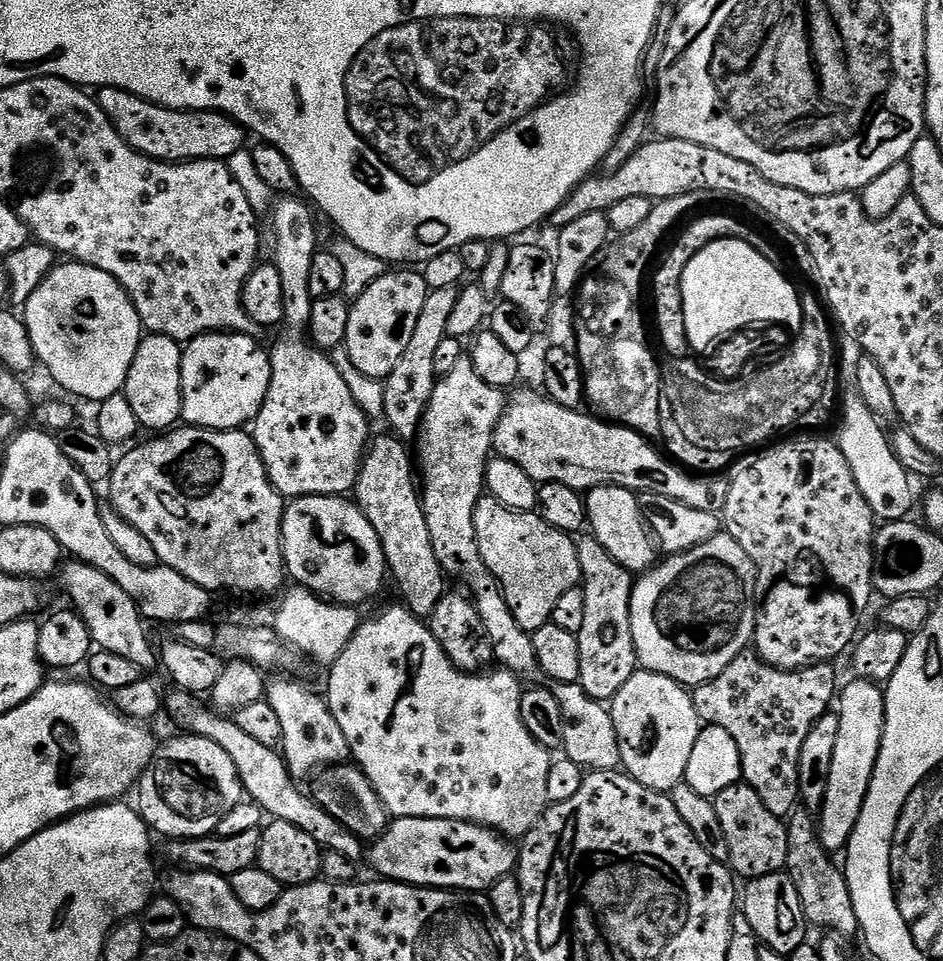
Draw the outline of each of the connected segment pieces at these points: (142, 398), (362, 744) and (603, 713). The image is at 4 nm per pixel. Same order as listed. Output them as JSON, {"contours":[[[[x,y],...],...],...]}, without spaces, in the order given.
{"contours":[[[[145,335],[134,354],[134,362],[130,362],[130,374],[122,395],[130,402],[134,414],[138,414],[141,429],[149,428],[152,434],[171,429],[182,416],[181,345],[165,336]]],[[[403,606],[388,608],[385,612],[378,613],[373,620],[365,619],[354,634],[354,638],[346,646],[346,650],[342,650],[340,657],[332,663],[329,671],[332,673],[328,676],[328,692],[326,691],[328,709],[334,714],[338,726],[342,726],[342,734],[346,734],[348,750],[355,767],[364,771],[378,798],[384,803],[389,817],[468,820],[472,824],[481,824],[483,828],[493,829],[505,838],[523,838],[548,811],[550,805],[546,798],[546,777],[550,774],[553,753],[543,748],[530,734],[530,730],[522,726],[521,681],[507,670],[492,671],[488,670],[483,674],[458,671],[450,662],[450,658],[446,658],[442,646],[438,646],[434,634],[428,632],[427,623]]],[[[579,684],[551,685],[558,706],[562,706],[564,719],[563,755],[578,762],[578,766],[588,772],[615,772],[621,767],[618,730],[614,730],[614,718],[607,703],[590,698]]]]}

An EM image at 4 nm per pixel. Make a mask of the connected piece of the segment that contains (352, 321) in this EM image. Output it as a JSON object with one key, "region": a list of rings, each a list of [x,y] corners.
{"region":[[[388,270],[382,278],[378,278],[360,296],[351,301],[346,322],[346,338],[343,347],[350,354],[350,362],[362,374],[381,382],[398,366],[398,358],[406,354],[406,346],[410,346],[410,337],[414,335],[414,326],[418,322],[418,314],[422,314],[422,306],[426,306],[429,294],[428,283],[416,270]]]}

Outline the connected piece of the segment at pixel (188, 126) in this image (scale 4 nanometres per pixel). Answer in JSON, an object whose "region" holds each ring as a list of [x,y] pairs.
{"region":[[[102,88],[95,93],[102,114],[118,130],[118,134],[136,152],[152,160],[187,162],[190,160],[228,161],[235,152],[245,151],[246,133],[242,125],[220,112],[179,112],[163,108],[117,88]]]}

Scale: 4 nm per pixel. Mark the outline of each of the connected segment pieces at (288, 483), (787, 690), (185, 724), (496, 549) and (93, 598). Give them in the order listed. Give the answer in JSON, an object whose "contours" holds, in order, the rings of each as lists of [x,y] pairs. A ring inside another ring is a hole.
{"contours":[[[[277,199],[270,212],[273,240],[270,260],[276,265],[278,274],[282,278],[284,318],[279,329],[280,341],[270,348],[272,361],[270,386],[266,390],[266,398],[254,421],[256,429],[251,429],[250,435],[256,441],[256,449],[260,451],[270,482],[281,496],[285,498],[344,496],[356,487],[360,463],[364,460],[365,451],[370,444],[370,435],[368,436],[370,421],[354,402],[354,396],[350,394],[350,388],[343,381],[342,374],[338,374],[338,366],[334,366],[331,355],[327,351],[313,347],[306,335],[312,322],[314,303],[310,294],[310,262],[314,262],[318,244],[316,244],[316,220],[312,217],[313,209],[303,199],[300,200]]],[[[746,650],[738,658],[734,658],[734,662],[730,662],[730,666],[726,666],[726,670],[722,670],[722,674],[718,674],[718,678],[714,678],[710,682],[700,685],[699,688],[692,692],[692,701],[698,710],[701,721],[705,725],[713,724],[722,730],[726,730],[726,734],[730,734],[730,738],[734,738],[734,742],[738,742],[738,754],[742,758],[742,770],[744,771],[743,783],[749,784],[754,790],[754,794],[758,794],[758,798],[762,798],[762,806],[766,806],[766,810],[770,810],[770,814],[787,818],[797,811],[798,801],[800,800],[800,783],[798,782],[798,754],[802,754],[802,742],[806,742],[806,734],[810,734],[810,730],[814,726],[814,722],[818,718],[822,718],[824,713],[833,707],[834,701],[838,696],[838,683],[836,684],[836,672],[832,669],[831,663],[813,664],[807,668],[797,668],[789,670],[786,668],[775,668],[764,663],[755,651]]],[[[172,690],[166,696],[166,716],[180,727],[179,731],[184,734],[210,738],[230,754],[234,766],[238,766],[238,778],[242,782],[247,799],[258,805],[264,814],[272,820],[290,822],[290,826],[298,826],[298,830],[306,830],[314,842],[318,842],[321,849],[335,850],[342,854],[342,858],[353,862],[360,862],[366,856],[366,844],[359,836],[349,832],[346,826],[342,826],[328,813],[323,806],[317,804],[315,799],[307,791],[304,792],[301,785],[288,773],[288,763],[276,748],[264,746],[253,736],[246,734],[235,722],[235,719],[219,714],[211,707],[203,704],[203,699],[197,698],[191,692]]],[[[481,498],[474,510],[474,534],[482,562],[486,562],[490,574],[494,574],[494,578],[500,583],[506,606],[510,606],[510,614],[514,614],[518,626],[522,626],[526,633],[537,632],[544,624],[549,623],[558,598],[562,598],[566,590],[581,583],[577,541],[569,533],[554,530],[554,526],[547,524],[535,512],[515,512],[494,499]]],[[[68,562],[63,565],[64,592],[68,595],[71,607],[86,622],[92,635],[92,643],[101,652],[119,654],[129,662],[134,662],[141,673],[148,674],[152,667],[157,667],[158,656],[152,652],[152,644],[148,641],[146,621],[140,615],[138,606],[134,606],[134,598],[114,582],[114,578],[106,578],[102,570],[94,570],[94,566],[79,562]],[[72,563],[72,564],[68,564]]]]}

